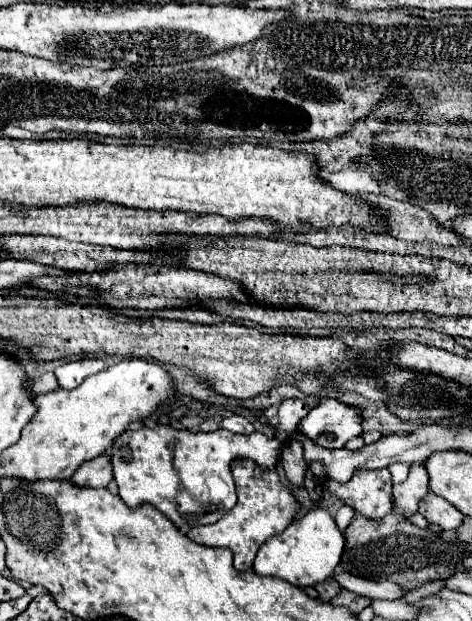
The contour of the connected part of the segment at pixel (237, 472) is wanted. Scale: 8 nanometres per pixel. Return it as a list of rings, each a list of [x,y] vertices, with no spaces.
[[[236,459],[230,463],[230,469],[238,491],[236,507],[230,509],[218,523],[190,529],[188,537],[200,545],[230,549],[234,553],[234,567],[238,571],[250,571],[258,547],[272,535],[282,533],[296,519],[302,505],[288,485],[280,481],[276,469],[264,469],[252,459]]]

